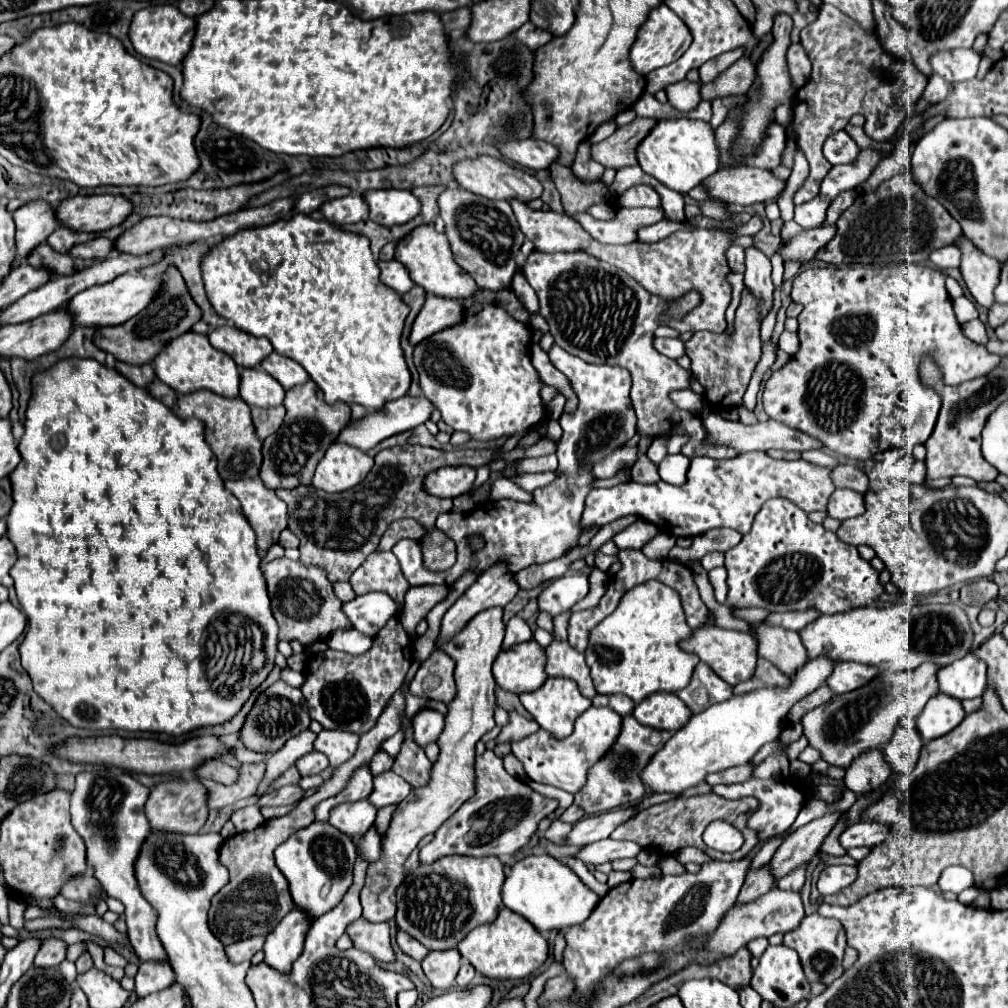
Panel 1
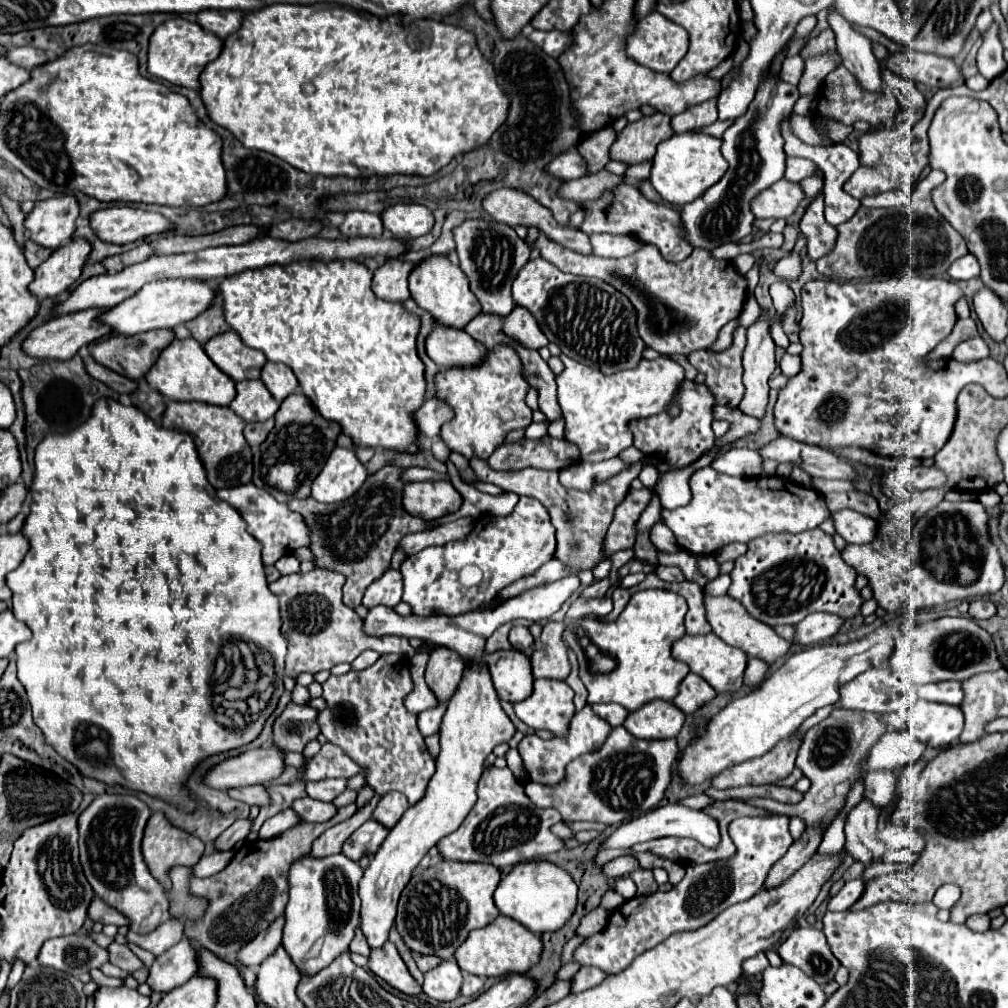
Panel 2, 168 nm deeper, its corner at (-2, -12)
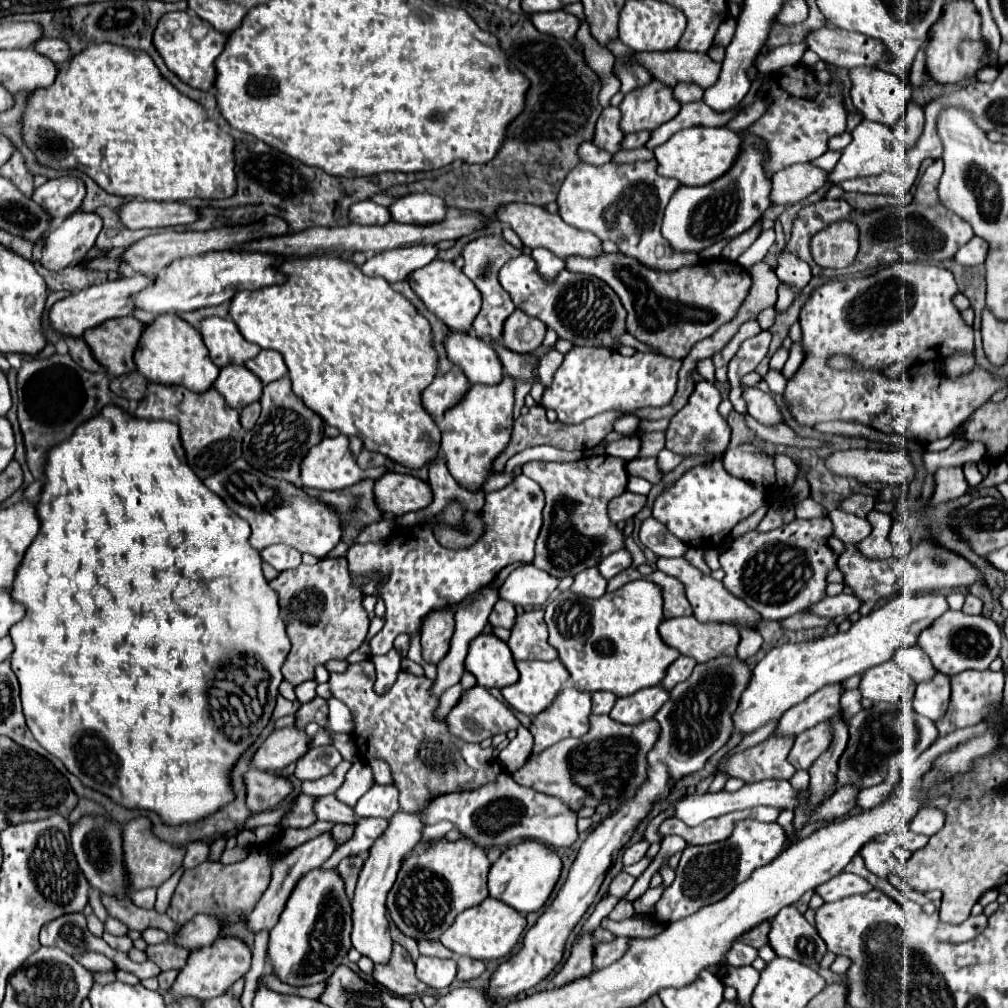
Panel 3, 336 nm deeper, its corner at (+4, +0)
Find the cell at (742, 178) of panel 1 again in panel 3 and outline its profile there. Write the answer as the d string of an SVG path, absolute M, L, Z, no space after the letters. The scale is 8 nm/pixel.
M793 164L773 174L771 204L795 204L827 182L827 172L813 164Z

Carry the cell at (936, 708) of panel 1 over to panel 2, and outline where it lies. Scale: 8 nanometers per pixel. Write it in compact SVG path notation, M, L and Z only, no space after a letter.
M919 700L907 716L907 730L931 748L953 744L963 730L963 712L959 706Z

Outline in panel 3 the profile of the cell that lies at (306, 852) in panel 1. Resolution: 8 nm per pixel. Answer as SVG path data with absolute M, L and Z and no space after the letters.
M313 868L293 888L285 910L269 932L267 956L273 966L273 974L287 984L305 986L325 982L327 976L343 962L351 948L351 900L345 894L345 882L341 874L333 870Z

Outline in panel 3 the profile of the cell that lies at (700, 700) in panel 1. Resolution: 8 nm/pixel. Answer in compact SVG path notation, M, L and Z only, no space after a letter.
M679 656L679 658L667 668L667 674L665 674L661 686L663 686L667 692L671 692L671 690L675 688L675 684L679 684L681 680L687 680L687 678L691 676L695 664L697 664L697 662L691 660L691 658L687 658L687 656Z

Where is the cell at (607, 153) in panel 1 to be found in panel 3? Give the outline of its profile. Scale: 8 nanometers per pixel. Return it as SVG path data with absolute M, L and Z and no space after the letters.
M651 80L641 90L627 94L619 106L621 110L621 132L655 130L667 120L679 114L679 102L673 98L673 90L657 80Z

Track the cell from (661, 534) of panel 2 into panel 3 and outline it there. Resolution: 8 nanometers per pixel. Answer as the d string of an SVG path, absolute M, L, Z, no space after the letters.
M653 516L643 520L639 530L639 540L657 556L683 556L687 550L687 544L683 544L675 534L667 530L665 524L655 520Z

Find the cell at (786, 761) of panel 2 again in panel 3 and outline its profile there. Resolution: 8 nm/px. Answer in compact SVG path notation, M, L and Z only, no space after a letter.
M833 684L831 688L821 688L811 696L811 700L791 708L791 712L785 712L779 718L779 726L773 732L773 736L797 736L803 730L819 724L823 718L835 716L839 712L839 696L843 688L839 684Z

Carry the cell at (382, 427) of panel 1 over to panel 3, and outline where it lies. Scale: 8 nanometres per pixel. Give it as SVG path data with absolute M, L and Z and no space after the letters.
M451 370L443 376L435 376L433 382L421 394L423 408L431 416L439 416L447 408L455 406L463 398L463 394L467 392L469 386L471 386L469 380L459 370Z

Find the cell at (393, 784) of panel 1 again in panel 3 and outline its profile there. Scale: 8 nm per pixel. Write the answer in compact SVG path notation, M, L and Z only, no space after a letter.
M371 786L357 802L355 812L361 818L387 818L399 810L399 792L395 786Z

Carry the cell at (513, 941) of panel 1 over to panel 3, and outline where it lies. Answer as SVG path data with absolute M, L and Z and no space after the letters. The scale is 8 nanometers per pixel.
M487 898L479 906L461 912L453 922L453 926L445 930L439 940L457 956L469 956L477 960L497 960L507 956L519 944L519 938L525 928L527 928L525 916L521 916L517 910L513 910L505 902Z

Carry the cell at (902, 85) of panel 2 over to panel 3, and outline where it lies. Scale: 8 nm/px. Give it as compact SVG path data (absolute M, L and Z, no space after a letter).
M913 98L907 100L907 106L905 106L905 118L903 118L903 124L907 126L907 140L905 144L911 148L915 144L915 140L919 138L919 132L923 128L923 106L917 104Z

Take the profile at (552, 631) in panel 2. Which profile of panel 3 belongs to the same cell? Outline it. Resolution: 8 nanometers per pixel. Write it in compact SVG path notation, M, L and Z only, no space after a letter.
M537 608L517 616L507 646L515 660L555 660L557 650L547 642L547 638L549 632L543 620L543 610Z

